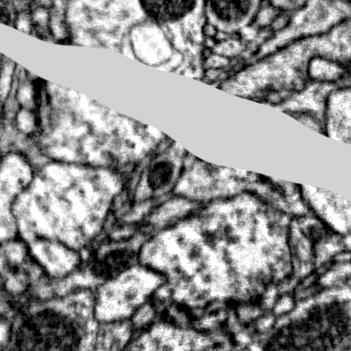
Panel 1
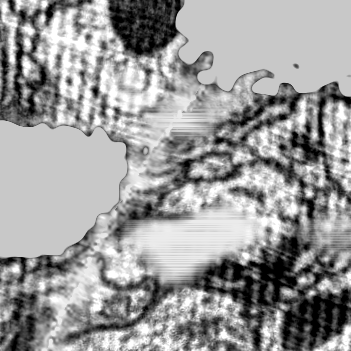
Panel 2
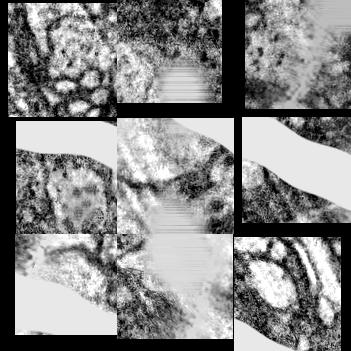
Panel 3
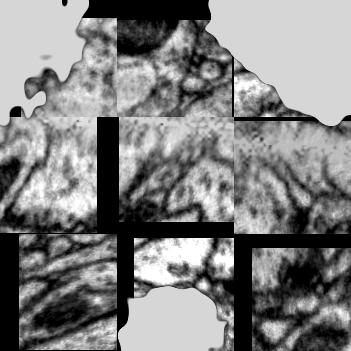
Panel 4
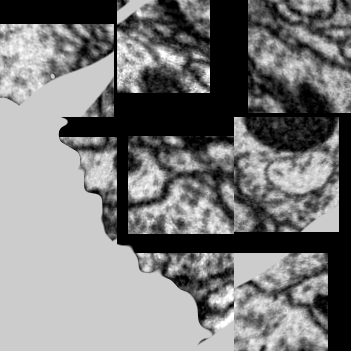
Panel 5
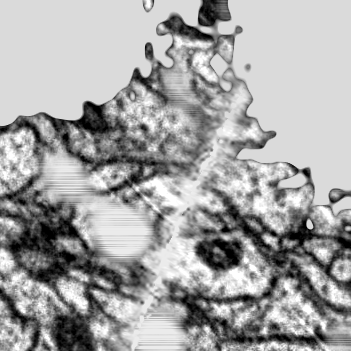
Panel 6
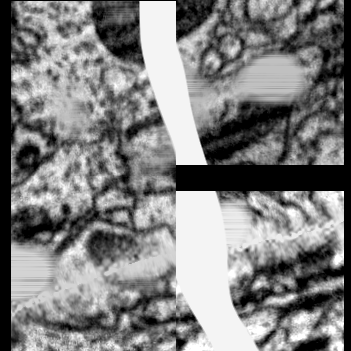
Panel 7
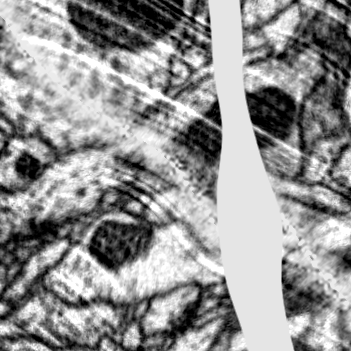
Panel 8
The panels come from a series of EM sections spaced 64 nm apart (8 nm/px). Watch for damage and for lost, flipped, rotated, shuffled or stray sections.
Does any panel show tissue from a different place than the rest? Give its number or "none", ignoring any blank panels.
3

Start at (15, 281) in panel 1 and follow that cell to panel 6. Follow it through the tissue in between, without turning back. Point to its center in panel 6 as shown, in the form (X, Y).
(343, 270)

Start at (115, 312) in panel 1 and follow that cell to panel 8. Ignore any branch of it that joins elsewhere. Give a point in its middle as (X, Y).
(108, 254)

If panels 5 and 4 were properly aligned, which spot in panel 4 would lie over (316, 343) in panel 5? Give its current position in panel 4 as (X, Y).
(19, 214)

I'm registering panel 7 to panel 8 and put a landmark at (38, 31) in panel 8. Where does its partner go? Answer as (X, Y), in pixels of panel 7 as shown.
(67, 35)

